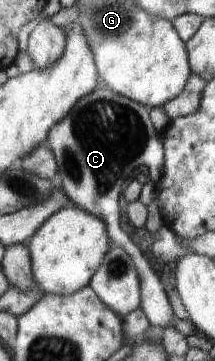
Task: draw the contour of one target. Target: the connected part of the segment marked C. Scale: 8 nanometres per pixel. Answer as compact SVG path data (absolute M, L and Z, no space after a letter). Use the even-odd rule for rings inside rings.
M106 86L103 89L97 88L87 97L81 98L64 121L53 126L46 144L50 146L59 164L61 189L69 203L103 220L109 230L111 243L115 242L117 246L124 248L133 258L141 277L141 310L151 326L161 331L169 326L175 327L175 330L186 337L194 334L190 320L179 319L173 313L161 280L149 265L147 257L119 226L121 186L133 174L133 170L147 166L149 178L155 184L164 174L162 139L151 123L149 109L140 102L118 95Z

